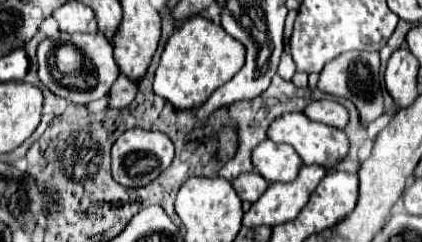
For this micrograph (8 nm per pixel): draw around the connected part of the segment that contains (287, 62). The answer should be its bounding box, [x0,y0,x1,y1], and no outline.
[278,53,296,79]

